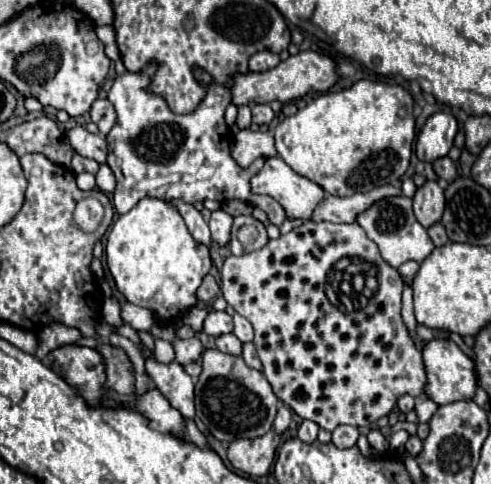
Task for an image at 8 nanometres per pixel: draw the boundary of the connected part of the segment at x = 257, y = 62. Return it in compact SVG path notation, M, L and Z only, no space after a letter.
M258 51L250 57L250 71L266 71L280 63L280 57L270 51Z

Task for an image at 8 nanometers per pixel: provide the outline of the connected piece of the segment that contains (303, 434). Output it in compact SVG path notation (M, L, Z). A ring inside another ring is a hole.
M304 419L304 421L300 423L300 427L298 427L298 437L300 437L302 441L306 441L306 443L310 443L310 441L316 441L318 429L320 429L320 427L318 427L314 421L308 421L308 419Z

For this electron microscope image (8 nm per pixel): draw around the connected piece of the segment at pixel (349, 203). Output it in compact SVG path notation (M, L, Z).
M384 185L382 189L372 189L370 193L354 193L350 197L334 197L324 195L324 199L316 205L312 213L312 221L330 221L330 223L354 223L354 217L368 209L374 201L390 195L400 195L400 189L392 185Z

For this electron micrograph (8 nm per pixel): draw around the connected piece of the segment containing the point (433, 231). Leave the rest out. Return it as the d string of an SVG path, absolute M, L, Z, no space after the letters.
M440 223L432 225L432 227L428 229L428 235L430 235L430 239L432 239L432 243L434 243L436 247L438 247L438 245L446 245L446 243L448 243L446 231L444 231L444 227L442 227Z

